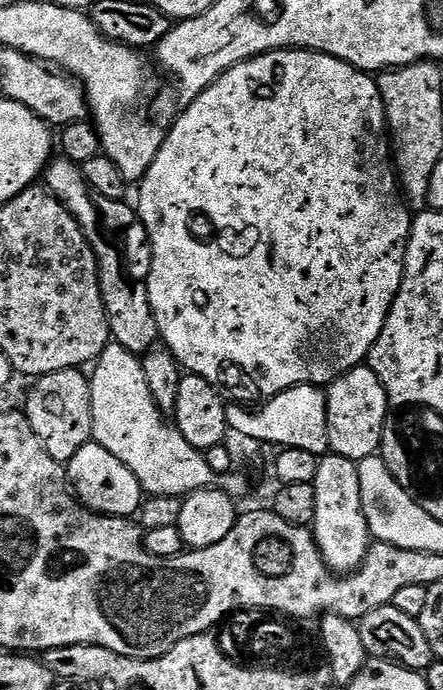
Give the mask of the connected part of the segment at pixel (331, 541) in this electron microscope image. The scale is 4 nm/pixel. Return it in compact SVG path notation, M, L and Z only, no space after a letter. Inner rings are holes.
M325 454L319 457L316 475L311 480L314 488L314 532L319 537L320 553L329 568L337 574L351 574L364 565L368 556L369 541L360 540L369 535L366 514L362 510L362 490L358 486L357 461L344 456Z

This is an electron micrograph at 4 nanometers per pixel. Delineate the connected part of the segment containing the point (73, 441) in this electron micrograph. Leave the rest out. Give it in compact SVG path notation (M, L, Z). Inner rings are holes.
M67 368L41 376L33 384L36 385L28 392L28 405L23 405L22 411L30 426L34 426L34 434L42 438L42 446L46 446L50 458L67 465L68 460L92 440L92 386L89 377L79 368Z

